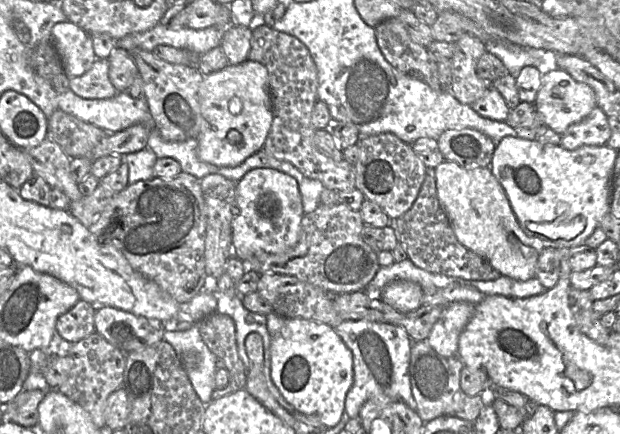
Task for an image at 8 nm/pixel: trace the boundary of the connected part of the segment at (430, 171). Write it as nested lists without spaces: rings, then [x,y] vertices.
[[[426,167],[424,180],[413,205],[403,215],[391,220],[391,226],[407,258],[420,269],[465,280],[491,281],[502,276],[485,258],[457,240],[438,200],[434,168]]]

